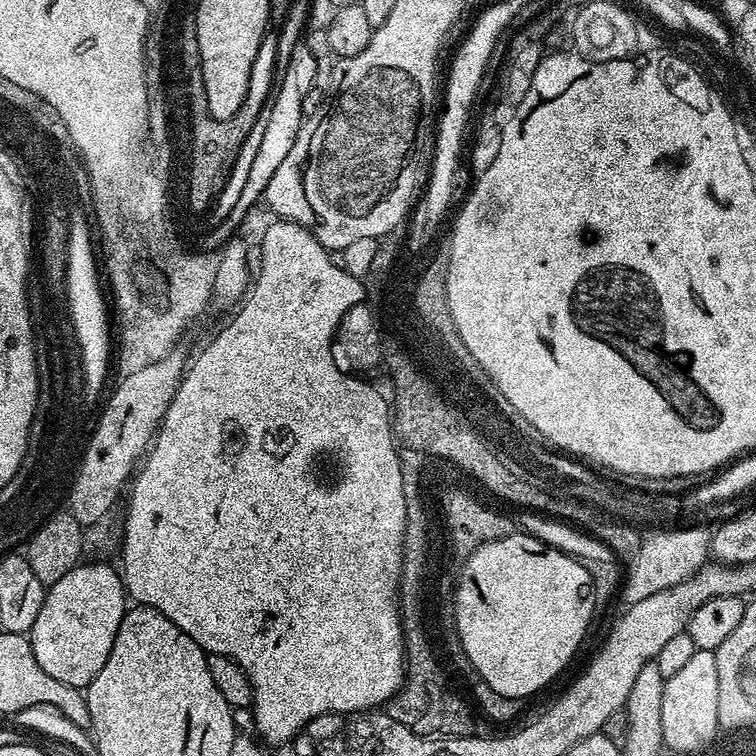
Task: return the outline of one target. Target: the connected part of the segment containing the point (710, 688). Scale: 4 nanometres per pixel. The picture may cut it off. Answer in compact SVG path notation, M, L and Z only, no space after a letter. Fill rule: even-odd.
M697 651L694 658L678 670L678 674L667 677L662 690L662 738L669 749L676 752L703 753L717 739L716 732L721 731L718 722L718 662L715 652Z

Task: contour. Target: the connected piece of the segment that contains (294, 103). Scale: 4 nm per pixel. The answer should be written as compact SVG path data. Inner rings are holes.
M301 42L294 46L294 54L290 57L288 69L286 70L286 79L275 89L271 97L274 102L273 108L270 109L270 119L268 124L262 128L262 143L258 146L258 155L251 164L246 183L242 190L242 195L238 198L238 203L233 208L228 208L226 218L221 220L217 226L217 238L223 244L227 244L239 233L243 219L246 218L247 212L254 206L261 203L266 186L270 186L270 178L274 178L278 166L286 159L286 154L294 146L294 142L300 133L300 125L306 119L304 112L304 99L309 99L310 93L316 82L316 63L314 54L310 54L310 46L307 42Z

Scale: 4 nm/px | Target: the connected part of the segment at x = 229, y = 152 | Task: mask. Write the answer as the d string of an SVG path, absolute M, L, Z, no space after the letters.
M269 30L262 38L262 46L258 50L258 58L254 58L254 66L250 70L250 86L246 90L246 98L242 106L238 106L238 114L234 118L219 120L206 111L204 106L204 83L200 75L192 76L192 108L195 108L196 142L198 142L198 158L204 158L204 170L218 172L220 176L224 170L234 170L234 162L238 162L238 150L242 150L242 142L246 142L246 134L254 128L254 121L258 118L258 110L262 110L262 102L266 102L273 95L274 85L274 50L278 50L276 32Z

